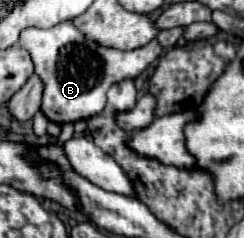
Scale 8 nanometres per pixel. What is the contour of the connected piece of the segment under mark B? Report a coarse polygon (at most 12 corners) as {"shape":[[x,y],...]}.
{"shape":[[71,21],[21,31],[57,125],[101,113],[109,87],[163,51],[127,53]]}

